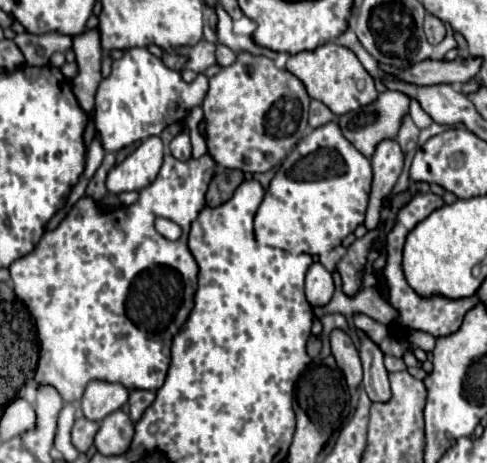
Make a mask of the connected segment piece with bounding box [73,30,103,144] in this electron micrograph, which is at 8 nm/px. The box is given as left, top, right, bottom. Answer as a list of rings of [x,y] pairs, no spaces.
[[[89,30],[85,34],[77,34],[73,38],[73,50],[79,64],[79,74],[73,78],[73,92],[79,100],[79,106],[89,114],[89,126],[85,130],[85,142],[89,144],[93,138],[93,98],[95,90],[101,82],[101,44],[99,44],[99,32]]]

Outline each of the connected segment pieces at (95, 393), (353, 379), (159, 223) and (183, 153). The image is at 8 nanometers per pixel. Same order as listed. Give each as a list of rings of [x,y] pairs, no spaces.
[[[89,382],[81,398],[81,410],[85,418],[101,422],[107,414],[119,410],[129,398],[125,386],[113,382]]]
[[[333,330],[333,334],[331,334],[331,350],[333,350],[333,356],[337,360],[337,366],[343,370],[347,386],[351,386],[353,390],[359,388],[361,380],[363,380],[363,368],[361,368],[359,350],[355,348],[353,340],[345,332]]]
[[[162,217],[156,218],[155,229],[163,237],[173,241],[177,240],[182,234],[181,228],[176,223]]]
[[[181,132],[177,134],[171,144],[169,144],[169,152],[177,158],[177,160],[189,160],[191,158],[191,142],[189,142],[189,134]]]

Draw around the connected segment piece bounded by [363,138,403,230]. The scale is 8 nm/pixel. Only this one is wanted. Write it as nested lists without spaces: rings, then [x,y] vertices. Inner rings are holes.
[[[383,140],[375,148],[375,154],[371,158],[373,164],[373,188],[371,188],[371,200],[365,216],[365,228],[375,230],[381,222],[381,206],[383,200],[391,194],[401,170],[403,170],[403,152],[397,144],[397,140]]]

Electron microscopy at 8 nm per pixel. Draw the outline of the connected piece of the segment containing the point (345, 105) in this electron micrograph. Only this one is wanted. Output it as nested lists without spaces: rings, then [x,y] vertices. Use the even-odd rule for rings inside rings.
[[[327,42],[309,52],[293,54],[287,62],[287,70],[293,72],[305,84],[311,98],[321,100],[325,106],[329,106],[329,110],[335,116],[357,110],[357,106],[371,104],[379,96],[379,92],[375,90],[373,78],[363,68],[363,64],[357,60],[357,56],[349,48],[339,46],[335,42]]]

